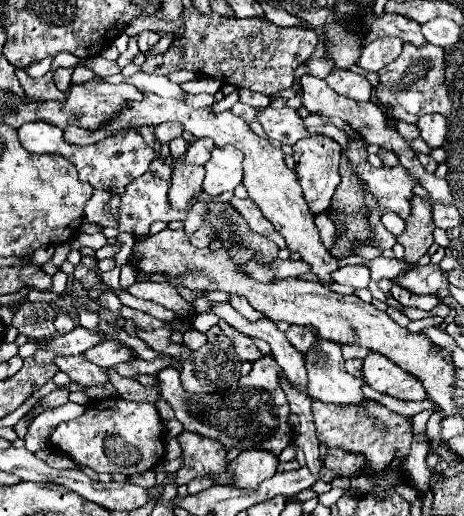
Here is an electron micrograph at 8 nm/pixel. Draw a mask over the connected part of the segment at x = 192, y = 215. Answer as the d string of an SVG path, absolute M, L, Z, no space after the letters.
M151 169L147 173L143 173L141 177L137 177L121 195L121 203L119 203L119 215L121 215L121 225L119 231L127 231L133 235L141 235L141 233L149 233L149 225L153 221L162 221L169 223L171 221L181 221L184 224L185 232L188 238L197 231L203 224L203 214L206 211L207 204L204 201L197 201L191 210L175 211L169 203L169 177L167 175L157 175Z

